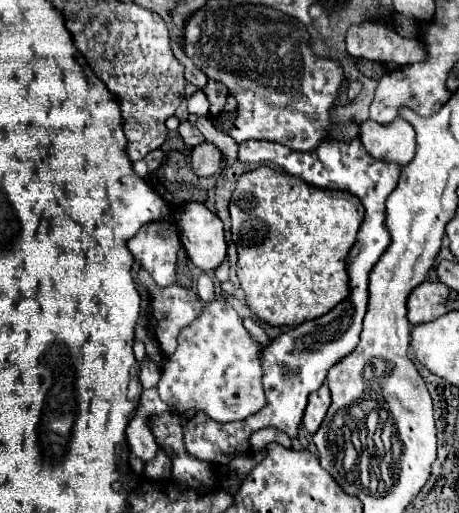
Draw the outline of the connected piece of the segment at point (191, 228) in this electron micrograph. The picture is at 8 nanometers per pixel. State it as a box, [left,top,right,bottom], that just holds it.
[172,202,226,272]

